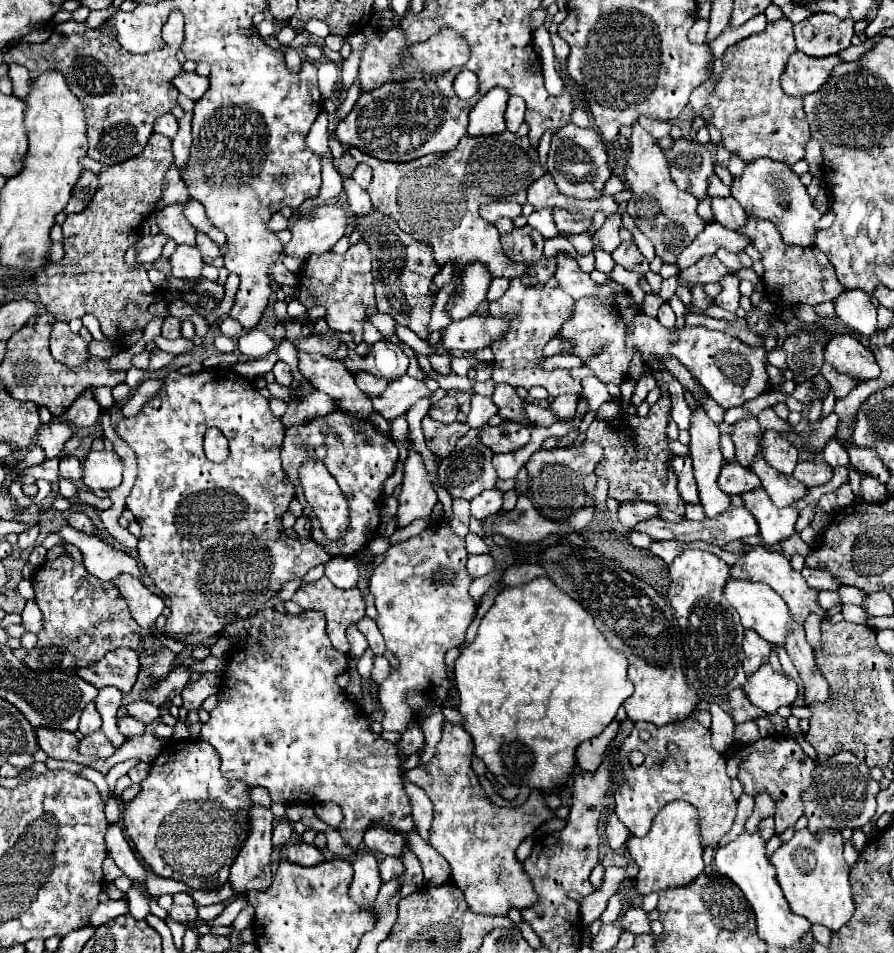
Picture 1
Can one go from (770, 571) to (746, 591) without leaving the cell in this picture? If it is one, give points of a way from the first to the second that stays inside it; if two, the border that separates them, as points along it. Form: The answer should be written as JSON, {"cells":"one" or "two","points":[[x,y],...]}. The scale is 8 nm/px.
{"cells":"two","points":[[730,579],[767,584],[785,601],[795,622]]}

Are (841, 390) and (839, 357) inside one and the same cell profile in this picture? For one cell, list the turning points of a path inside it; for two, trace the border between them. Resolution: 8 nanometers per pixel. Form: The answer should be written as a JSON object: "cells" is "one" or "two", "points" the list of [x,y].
{"cells":"two","points":[[824,361],[831,363],[832,367],[834,367],[834,369],[838,373],[842,373],[842,375],[850,375],[850,377],[859,379],[861,382]]}

